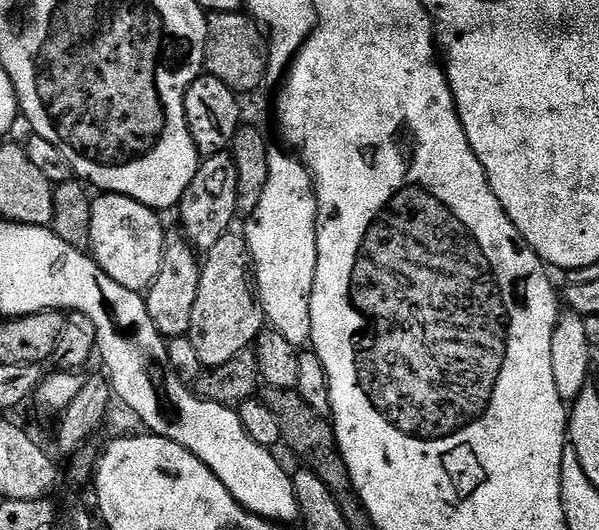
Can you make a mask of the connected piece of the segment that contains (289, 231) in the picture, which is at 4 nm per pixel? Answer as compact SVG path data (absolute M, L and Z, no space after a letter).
M272 148L269 152L269 183L265 183L265 192L261 194L261 200L257 203L257 211L253 211L251 217L246 218L245 236L251 257L255 261L255 284L259 295L259 302L263 304L263 316L266 324L272 330L279 332L296 347L303 347L311 340L311 292L317 275L317 195L315 194L315 182L311 180L311 173L298 156L284 151L282 148Z

